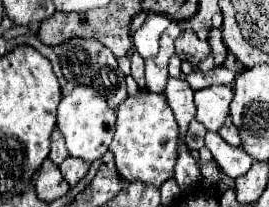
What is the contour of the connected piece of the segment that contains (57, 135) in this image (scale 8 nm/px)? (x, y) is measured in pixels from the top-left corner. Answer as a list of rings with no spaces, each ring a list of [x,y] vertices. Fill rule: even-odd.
[[[55,129],[53,131],[53,137],[51,137],[51,153],[49,153],[49,159],[55,165],[61,165],[61,161],[65,161],[67,157],[69,157],[69,151],[65,147],[65,139],[61,137],[61,131]]]

